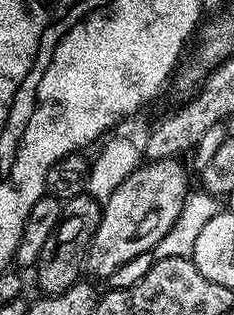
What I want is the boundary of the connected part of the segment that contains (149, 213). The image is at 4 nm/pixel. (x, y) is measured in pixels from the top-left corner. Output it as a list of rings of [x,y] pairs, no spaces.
[[[178,159],[150,161],[116,187],[102,205],[102,218],[86,251],[84,269],[87,274],[109,279],[120,263],[128,263],[128,259],[136,259],[136,255],[153,251],[156,243],[172,231],[172,223],[176,223],[188,192],[187,166],[182,163]]]

